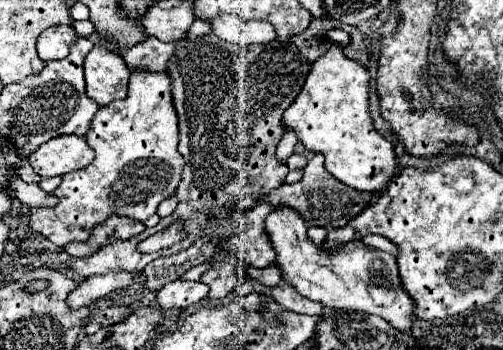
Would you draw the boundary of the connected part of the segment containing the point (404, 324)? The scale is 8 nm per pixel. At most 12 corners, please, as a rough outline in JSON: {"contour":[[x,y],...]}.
{"contour":[[299,212],[267,216],[285,282],[333,310],[411,332],[397,260],[347,242],[325,254]]}

